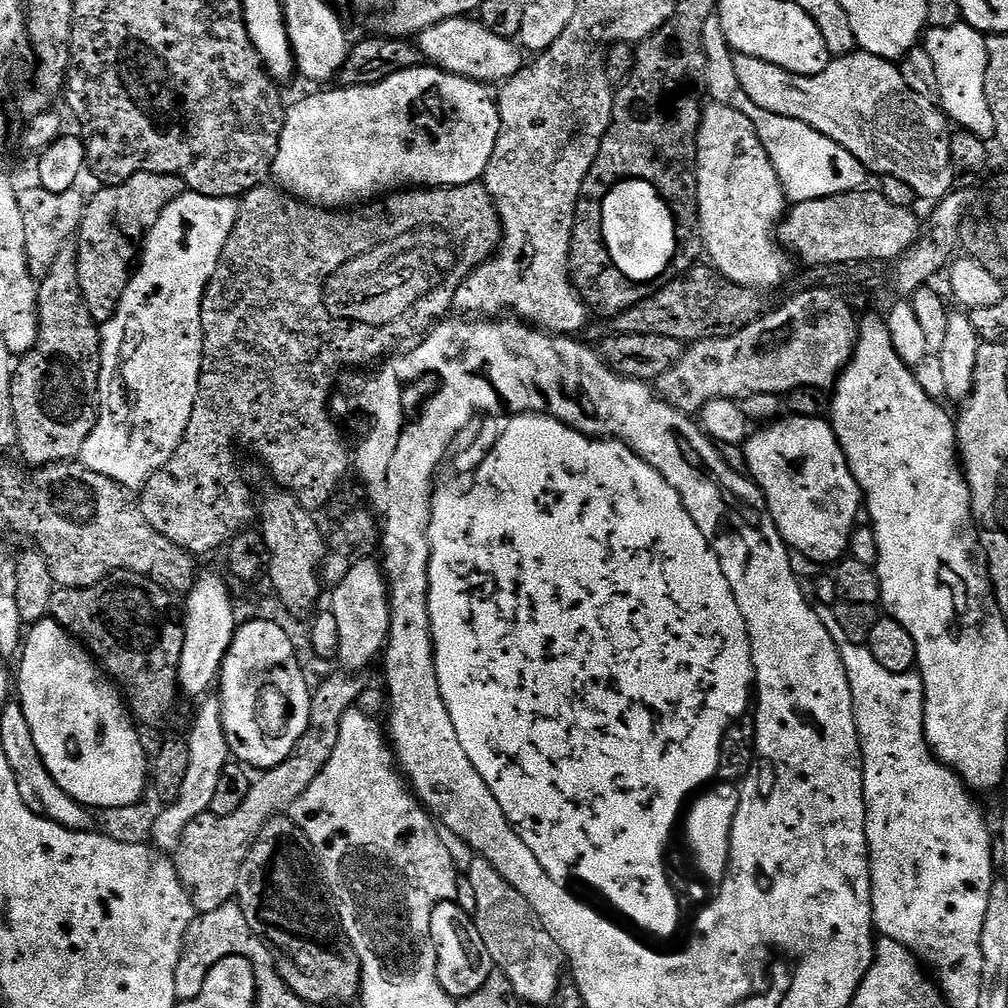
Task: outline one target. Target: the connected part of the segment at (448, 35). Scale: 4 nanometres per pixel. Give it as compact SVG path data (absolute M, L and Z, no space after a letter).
M476 18L438 22L419 33L418 47L421 57L429 65L467 80L476 80L485 86L503 85L526 63L525 53L516 40L503 40L498 38L498 34L490 34L490 30L486 30L486 26L482 26Z

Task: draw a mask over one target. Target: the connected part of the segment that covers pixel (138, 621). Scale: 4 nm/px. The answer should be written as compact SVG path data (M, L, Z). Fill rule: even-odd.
M111 572L102 582L98 582L89 588L57 587L56 592L50 598L51 619L62 625L71 636L75 636L88 649L89 653L99 661L103 671L122 689L123 695L126 697L127 707L141 725L162 723L171 714L172 707L176 704L176 695L179 697L182 692L180 686L180 659L182 658L182 646L184 645L184 618L181 605L179 608L172 600L175 600L173 593L169 592L167 588L154 583L148 576L134 574L133 572Z

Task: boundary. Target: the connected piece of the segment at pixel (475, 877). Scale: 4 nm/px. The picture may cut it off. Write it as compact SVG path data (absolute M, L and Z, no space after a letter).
M477 858L466 877L475 889L477 912L474 919L482 934L482 942L486 942L486 950L490 950L493 965L510 978L516 997L525 1005L551 1005L566 972L566 961L558 942L554 942L546 926L542 926L530 902L526 902L526 898L522 898L522 894L518 894L518 890L514 890L514 886L510 886L488 860Z

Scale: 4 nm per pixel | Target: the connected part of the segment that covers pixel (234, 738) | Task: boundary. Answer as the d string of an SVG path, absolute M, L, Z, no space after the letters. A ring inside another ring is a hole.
M267 618L241 623L230 650L224 655L218 692L219 688L228 750L239 763L252 770L267 770L291 756L310 722L313 689L308 687L291 638L282 626Z

